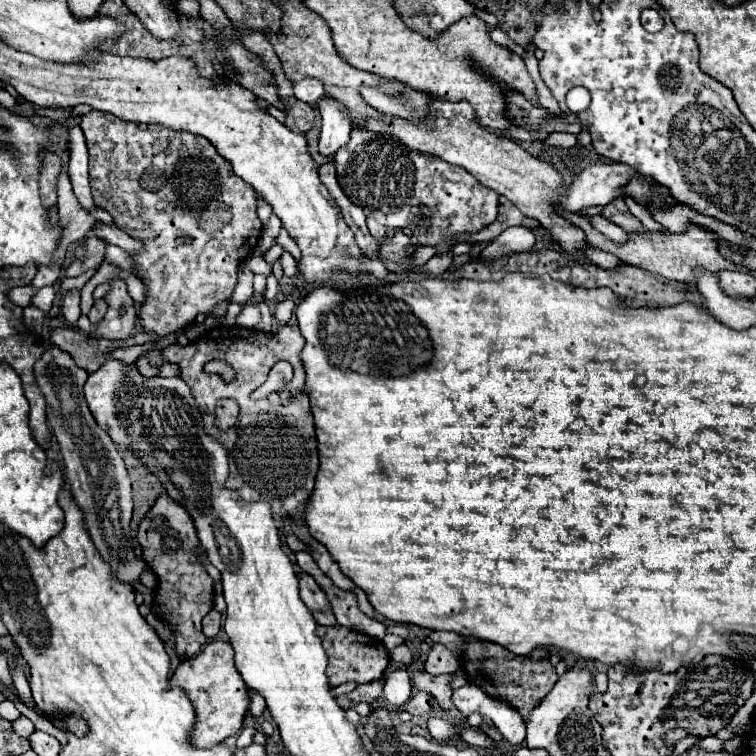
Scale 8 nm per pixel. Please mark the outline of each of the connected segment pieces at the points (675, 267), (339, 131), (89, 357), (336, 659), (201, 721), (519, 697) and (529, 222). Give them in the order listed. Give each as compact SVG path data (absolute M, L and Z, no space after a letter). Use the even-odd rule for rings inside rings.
M560 211L562 217L566 217L574 227L582 229L584 235L586 235L586 243L596 247L596 249L602 249L602 251L608 251L612 255L616 255L620 261L624 261L626 265L634 265L634 267L640 267L644 271L650 271L650 273L660 273L662 277L666 279L674 279L674 281L682 281L682 283L690 283L694 279L694 267L702 265L706 267L708 271L722 271L722 269L742 269L738 265L734 265L732 261L724 259L720 253L718 253L718 235L702 229L702 227L688 227L684 233L672 233L672 231L642 231L642 235L634 235L634 233L628 233L628 239L624 243L616 243L612 239L608 239L606 235L602 235L592 223L588 217L580 215L580 213L568 213L568 211Z
M328 97L318 103L318 109L322 117L322 133L320 133L318 151L320 155L334 155L350 139L350 131L352 131L350 117L340 107L340 103Z
M58 327L58 329L50 329L50 341L54 345L58 345L60 349L68 351L74 361L78 363L78 367L86 369L88 373L96 371L100 367L100 363L104 363L110 355L108 351L114 347L124 347L124 345L138 345L138 343L148 343L154 339L154 333L138 333L134 337L128 337L126 341L114 341L110 343L108 339L94 339L88 335L82 335L80 331L72 329L72 327Z
M318 627L318 635L322 637L322 645L328 653L328 679L332 687L338 687L342 683L348 681L356 681L356 683L370 683L374 679L382 677L382 671L388 665L388 651L384 649L382 643L374 641L372 637L364 635L364 633L356 633L350 631L346 627ZM358 645L376 645L376 649L356 649Z
M214 639L202 647L202 651L190 659L184 659L174 671L170 685L182 687L196 707L196 727L194 745L212 747L222 743L226 737L240 731L244 715L250 705L250 689L246 687L242 675L234 667L234 649L222 639Z
M466 637L466 641L468 643L464 649L464 671L468 675L468 681L482 687L486 695L518 709L520 715L526 715L536 703L540 703L558 681L558 675L548 659L532 663L530 657L518 657L496 643L482 643L474 637Z
M500 197L500 209L498 209L498 217L494 223L490 223L490 227L482 229L480 233L462 234L457 236L458 241L470 241L472 243L480 243L480 241L492 241L494 237L498 237L506 227L512 225L522 225L522 227L538 227L540 223L536 219L530 219L526 215L520 213L518 207L514 207L514 203L510 203L506 197Z

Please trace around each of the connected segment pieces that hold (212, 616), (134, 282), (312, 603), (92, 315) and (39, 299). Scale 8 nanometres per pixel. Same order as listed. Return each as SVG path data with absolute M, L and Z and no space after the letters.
M214 609L202 619L202 629L204 629L204 635L208 639L214 639L218 635L218 631L220 631L220 619L222 619L220 613L214 611Z
M118 269L118 275L122 275L122 277L126 279L126 283L128 283L128 293L130 293L130 297L136 301L136 305L142 305L142 303L144 303L144 297L146 297L146 285L144 285L138 277L134 277L132 273L128 273L128 271L124 271L124 269Z
M300 573L298 581L300 581L300 597L308 605L310 611L324 611L324 613L332 611L326 593L320 589L314 577L310 577L308 573Z
M102 299L94 301L94 305L88 314L88 318L92 324L97 324L106 314L106 303Z
M42 287L42 289L38 289L36 295L32 297L32 305L36 305L38 309L42 309L42 311L48 313L48 311L52 309L54 299L56 299L56 291L54 291L54 287Z

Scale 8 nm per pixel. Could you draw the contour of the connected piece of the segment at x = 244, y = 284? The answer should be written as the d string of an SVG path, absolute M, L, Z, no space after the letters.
M242 263L240 269L238 269L238 285L232 293L232 297L228 299L228 303L238 303L238 305L246 305L252 295L254 295L254 287L252 287L252 279L254 279L254 273L250 271L248 263Z

